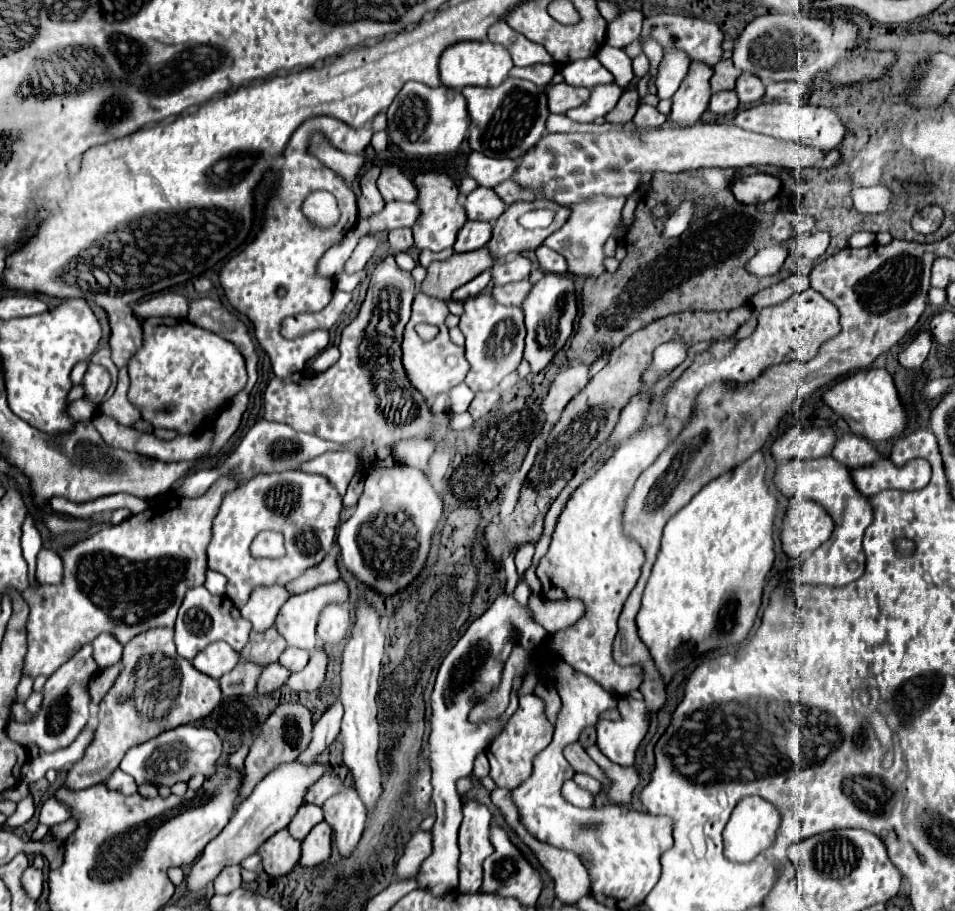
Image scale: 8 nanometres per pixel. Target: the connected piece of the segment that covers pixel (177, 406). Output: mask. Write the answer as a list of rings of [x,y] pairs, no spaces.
[[[150,317],[142,321],[142,333],[144,333],[142,349],[138,349],[128,363],[132,405],[136,405],[142,417],[150,421],[154,427],[174,429],[178,435],[202,433],[208,427],[206,425],[208,413],[212,413],[216,407],[226,407],[228,401],[246,385],[244,357],[232,343],[188,323],[186,319]]]

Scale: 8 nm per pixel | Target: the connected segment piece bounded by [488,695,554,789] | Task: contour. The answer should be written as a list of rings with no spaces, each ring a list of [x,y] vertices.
[[[536,695],[520,697],[518,711],[512,715],[502,735],[494,739],[492,747],[488,747],[489,775],[494,779],[496,787],[514,789],[524,779],[528,779],[532,775],[532,761],[542,749],[550,745],[552,731],[554,731],[554,725],[546,719],[546,703]]]

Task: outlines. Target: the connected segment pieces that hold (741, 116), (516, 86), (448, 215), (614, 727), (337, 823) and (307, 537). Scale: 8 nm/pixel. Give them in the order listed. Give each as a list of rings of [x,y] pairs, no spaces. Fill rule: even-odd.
[[[762,103],[762,105],[740,111],[734,123],[754,133],[764,133],[778,139],[788,139],[788,141],[796,141],[796,143],[804,143],[812,147],[828,147],[828,149],[836,149],[842,143],[842,139],[848,135],[846,125],[840,121],[840,117],[832,109],[816,107],[808,103],[800,103],[800,105]]]
[[[506,77],[498,87],[464,87],[462,95],[468,103],[468,143],[474,151],[480,151],[488,157],[520,159],[540,141],[546,131],[544,123],[550,113],[546,107],[546,95],[544,89],[530,81]]]
[[[420,173],[414,177],[414,187],[418,191],[418,197],[414,203],[420,209],[420,215],[412,225],[414,245],[418,249],[430,249],[430,251],[442,251],[452,247],[458,231],[468,221],[466,211],[458,199],[460,197],[458,185],[446,173]]]
[[[622,697],[618,701],[622,719],[618,723],[598,723],[598,747],[616,765],[628,767],[634,763],[634,753],[648,731],[644,701]]]
[[[342,787],[338,795],[322,805],[324,821],[334,829],[338,851],[348,857],[358,845],[362,831],[366,827],[366,807],[356,791],[356,787]]]
[[[282,471],[282,473],[260,473],[254,475],[250,481],[242,483],[238,489],[228,493],[224,497],[224,503],[220,507],[218,517],[214,519],[214,533],[212,541],[208,545],[208,567],[212,571],[218,571],[226,575],[226,597],[232,599],[236,607],[242,607],[252,589],[258,587],[260,583],[276,583],[276,585],[286,585],[294,579],[298,579],[306,569],[318,565],[326,553],[330,551],[334,537],[336,537],[336,527],[340,525],[340,511],[342,511],[342,495],[324,479],[322,475],[312,475],[312,473],[302,473],[302,471]],[[260,531],[278,531],[286,539],[286,557],[282,559],[254,559],[250,555],[250,543]]]

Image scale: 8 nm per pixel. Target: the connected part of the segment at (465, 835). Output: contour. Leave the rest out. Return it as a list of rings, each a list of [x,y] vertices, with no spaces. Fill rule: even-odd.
[[[474,801],[464,803],[464,821],[460,825],[460,891],[470,893],[480,883],[480,865],[492,855],[490,811]]]

